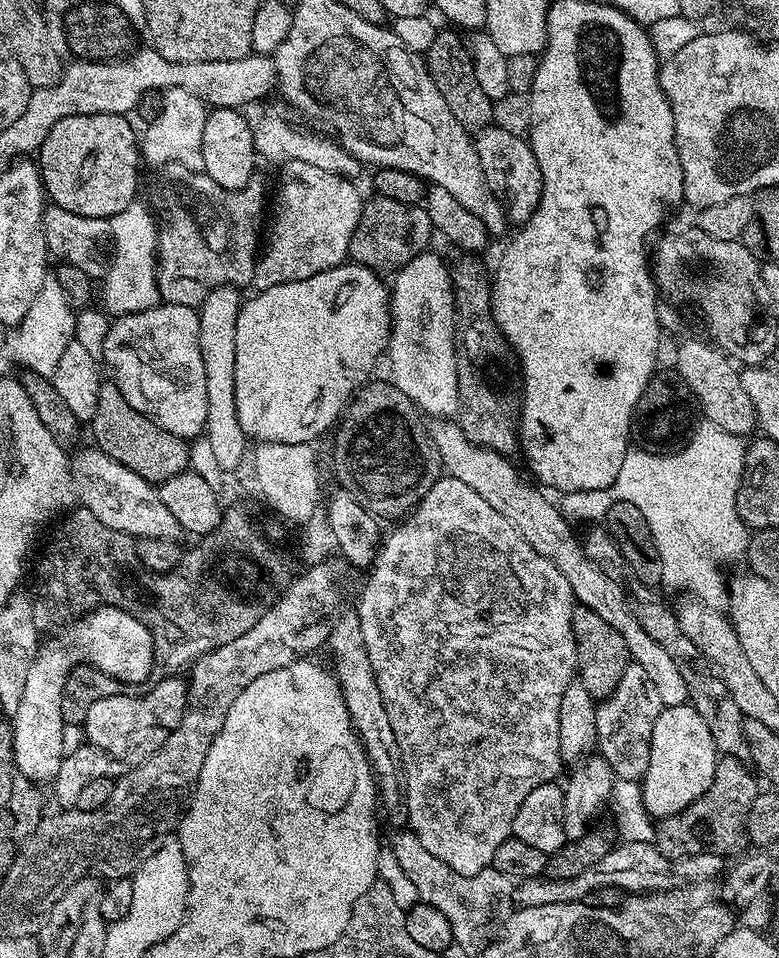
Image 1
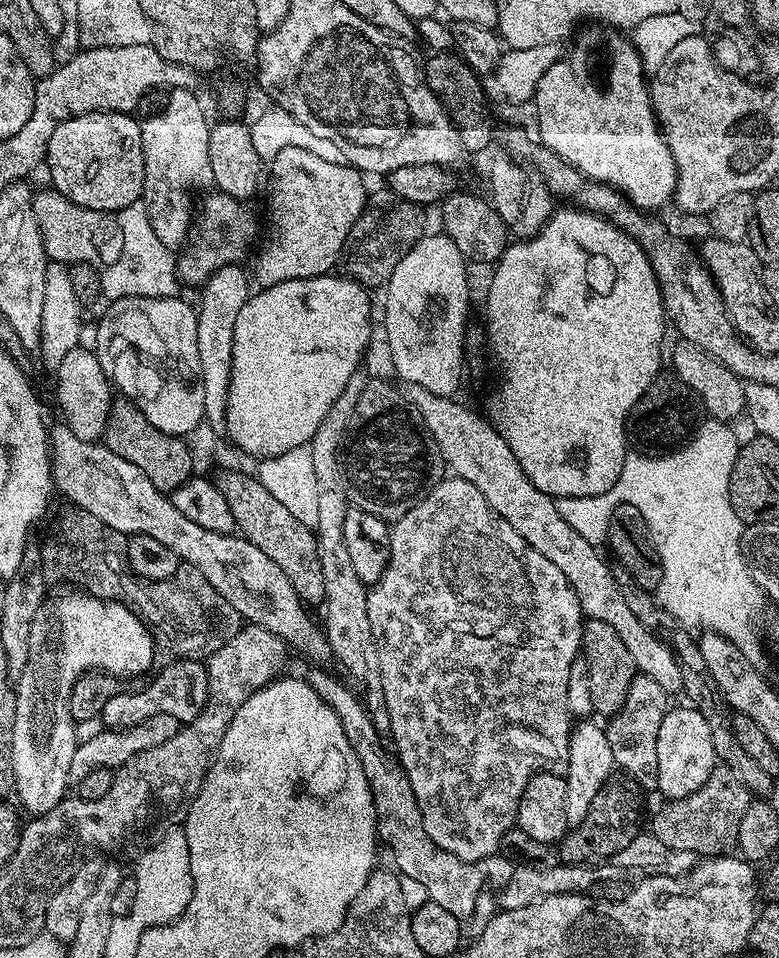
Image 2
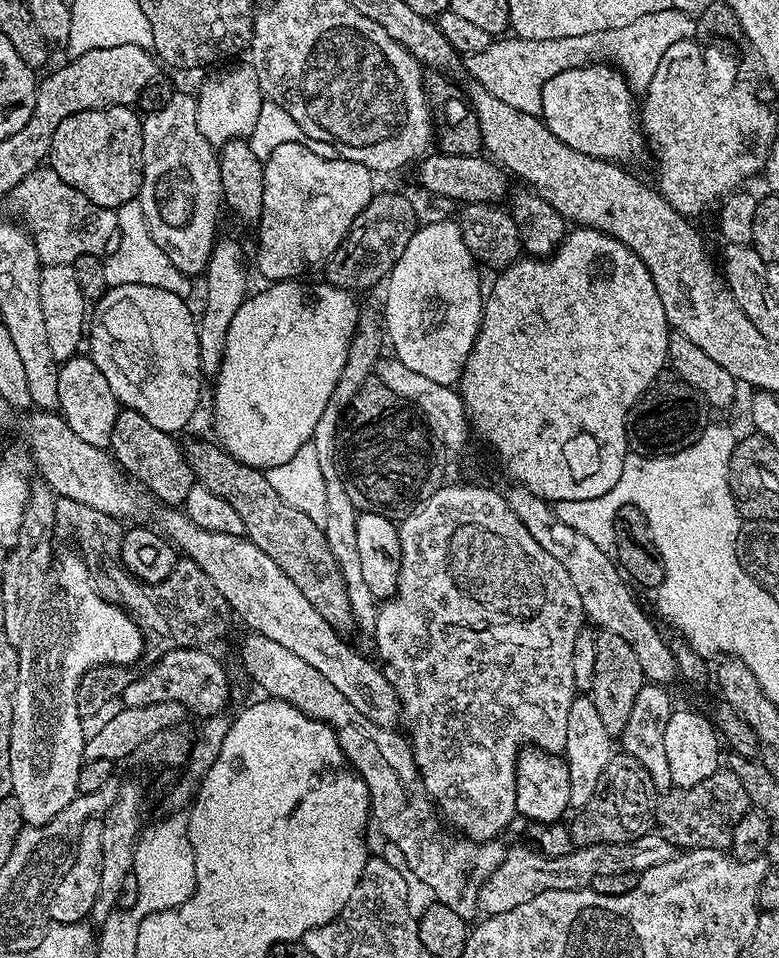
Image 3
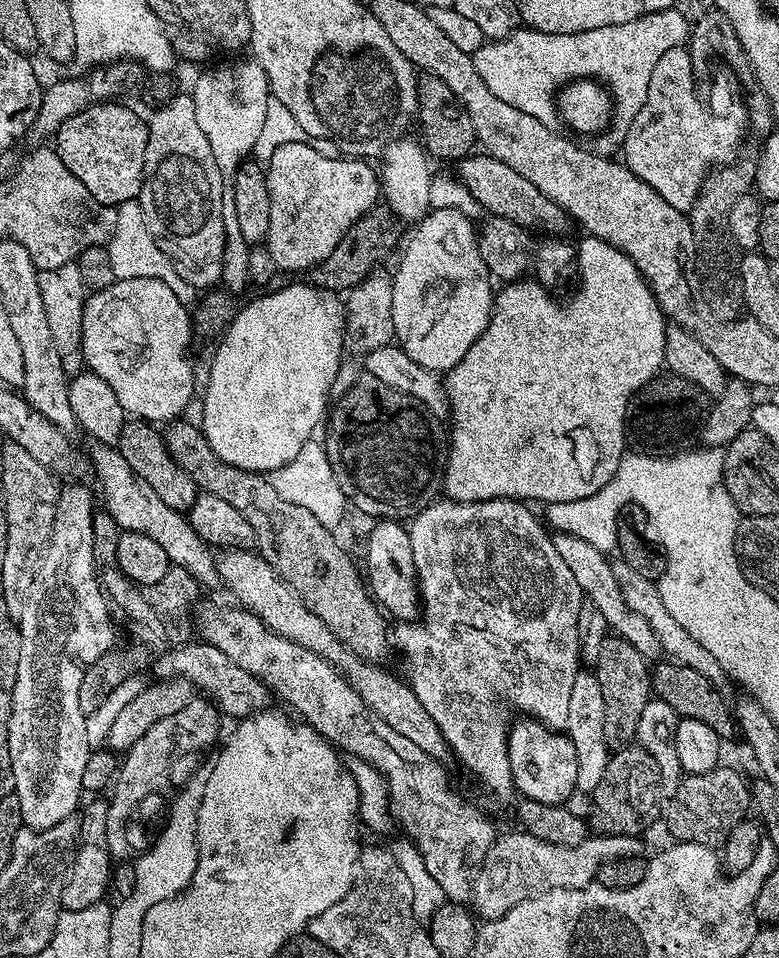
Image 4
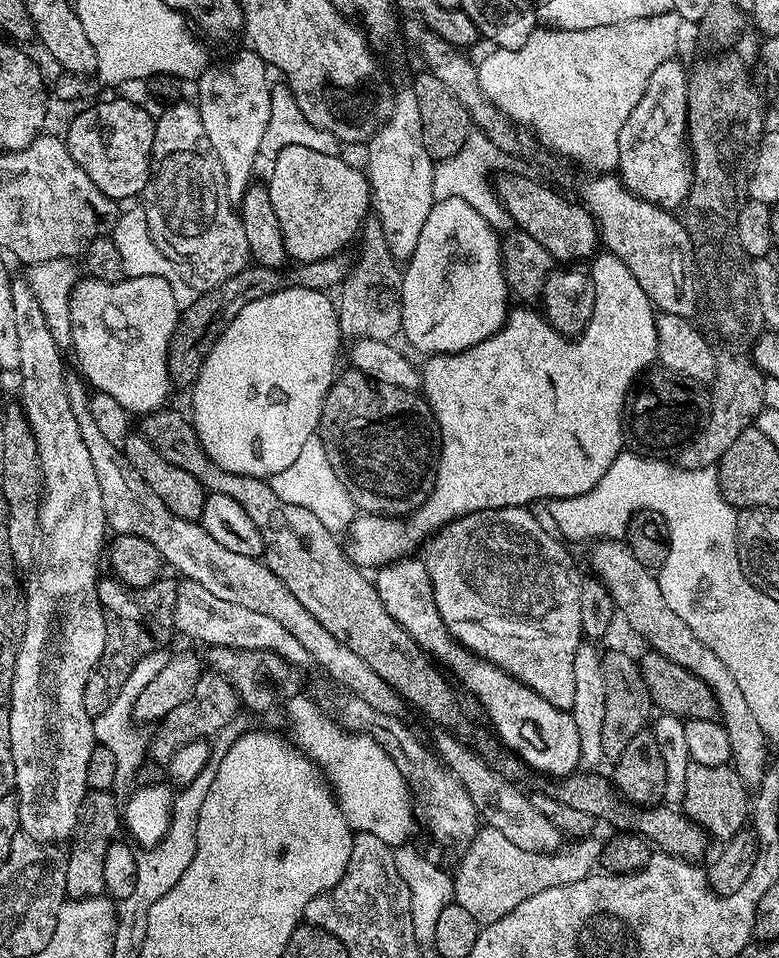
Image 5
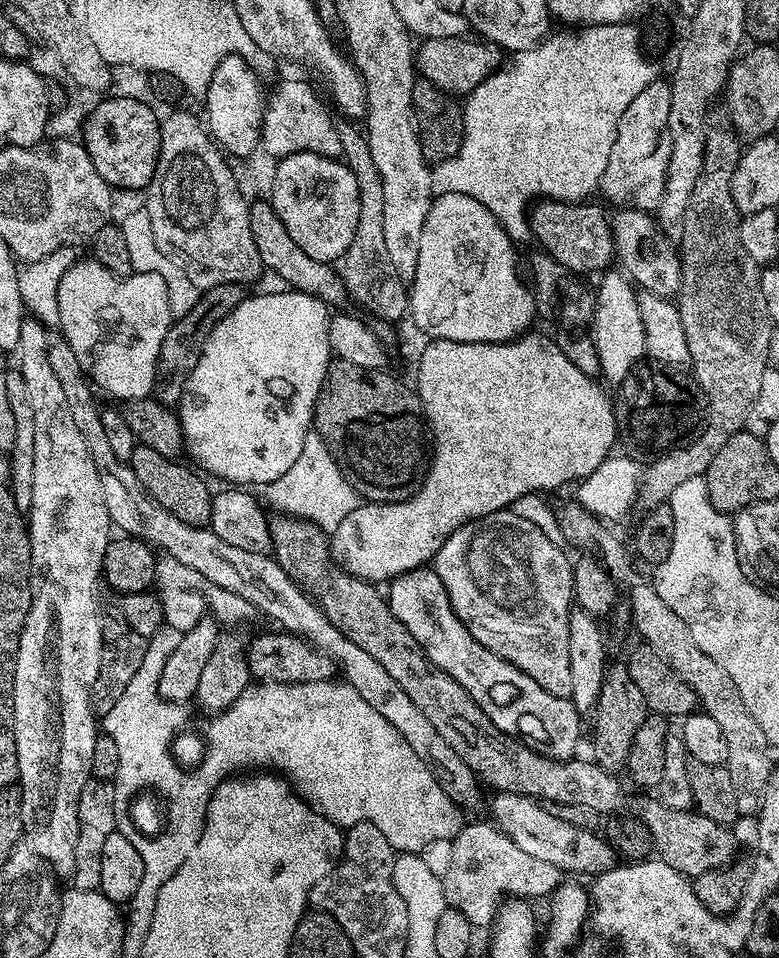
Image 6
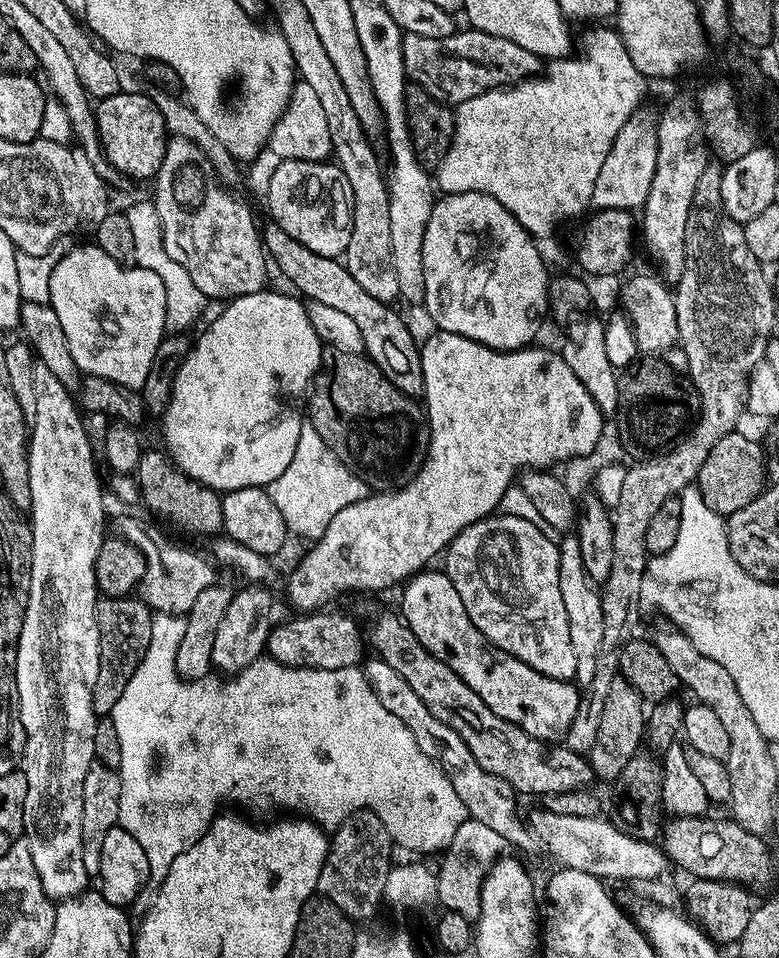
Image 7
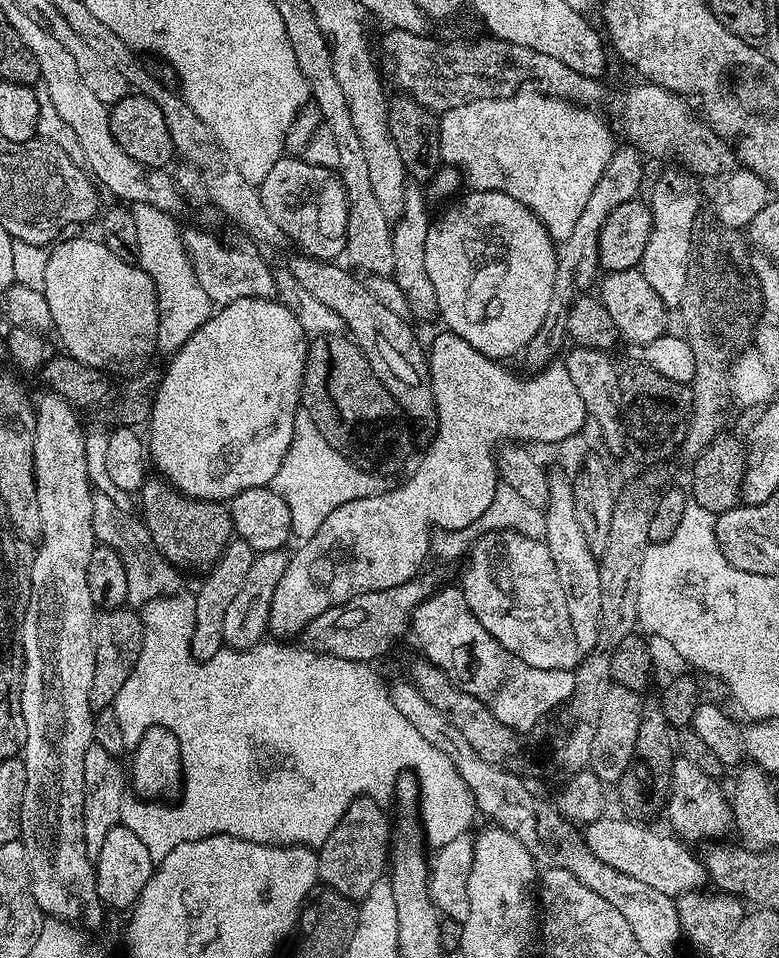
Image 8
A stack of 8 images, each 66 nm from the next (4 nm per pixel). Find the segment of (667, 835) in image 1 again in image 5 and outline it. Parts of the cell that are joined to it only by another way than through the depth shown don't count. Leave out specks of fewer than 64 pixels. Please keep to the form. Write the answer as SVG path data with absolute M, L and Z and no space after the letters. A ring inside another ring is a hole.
M722 762L718 766L689 763L682 812L704 829L713 841L716 839L717 842L723 842L734 838L734 834L745 831L747 824L744 823L750 817L750 792L744 779L727 763Z

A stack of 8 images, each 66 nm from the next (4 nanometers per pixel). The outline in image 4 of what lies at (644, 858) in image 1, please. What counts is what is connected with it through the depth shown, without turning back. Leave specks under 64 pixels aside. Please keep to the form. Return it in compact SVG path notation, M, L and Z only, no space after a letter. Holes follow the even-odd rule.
M515 831L509 836L497 835L472 882L470 908L481 921L502 918L502 914L514 910L518 902L526 902L526 898L534 898L546 890L587 888L601 868L639 857L644 848L640 836L592 834L578 842L578 846L554 846L534 838L529 832Z

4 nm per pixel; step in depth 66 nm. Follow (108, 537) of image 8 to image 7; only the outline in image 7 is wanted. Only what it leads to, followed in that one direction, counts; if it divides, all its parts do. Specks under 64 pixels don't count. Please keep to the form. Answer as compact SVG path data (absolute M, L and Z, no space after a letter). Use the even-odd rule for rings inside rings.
M122 517L118 532L123 540L133 544L144 555L146 572L140 579L138 596L153 613L184 616L194 606L198 594L202 594L202 590L206 590L214 582L211 563L208 565L198 553L191 552L188 548L179 548L172 540L156 540L155 534L136 517Z

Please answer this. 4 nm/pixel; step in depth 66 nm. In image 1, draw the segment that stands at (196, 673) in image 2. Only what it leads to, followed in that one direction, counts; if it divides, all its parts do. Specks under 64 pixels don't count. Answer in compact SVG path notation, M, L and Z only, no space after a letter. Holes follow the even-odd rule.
M165 675L160 681L158 680L151 685L153 688L149 692L144 692L141 696L128 696L129 693L123 690L114 693L112 697L101 698L94 702L83 722L85 741L93 744L98 750L120 758L125 755L123 752L127 750L128 743L139 732L144 732L147 728L171 730L180 727L184 715L189 710L188 680L179 675Z

